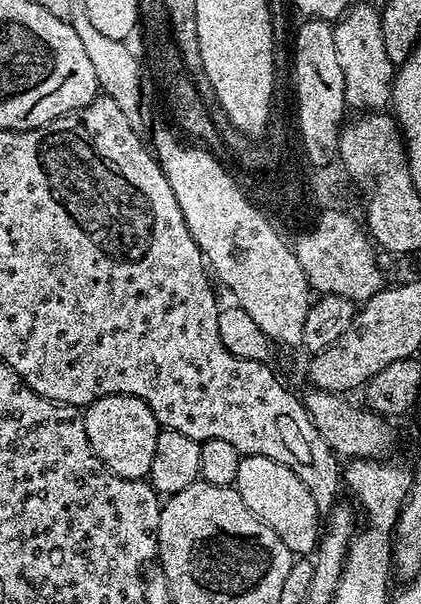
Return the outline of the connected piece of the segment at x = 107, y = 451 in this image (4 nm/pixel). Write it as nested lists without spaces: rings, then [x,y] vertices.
[[[101,396],[84,409],[83,415],[87,442],[91,442],[91,450],[95,450],[99,459],[117,476],[128,480],[145,480],[151,470],[151,461],[155,459],[155,438],[159,431],[155,414],[151,414],[149,407],[134,396]]]

